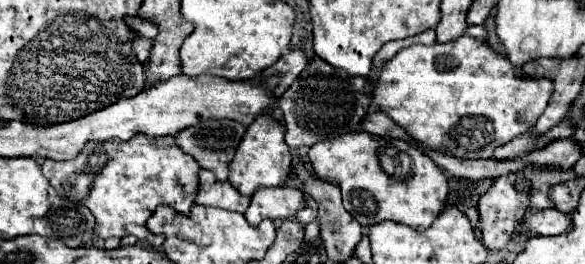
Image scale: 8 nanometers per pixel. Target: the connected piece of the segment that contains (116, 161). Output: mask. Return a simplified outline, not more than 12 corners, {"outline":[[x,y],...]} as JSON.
{"outline":[[173,136],[89,142],[45,160],[65,196],[95,178],[85,206],[99,238],[145,228],[157,206],[189,214],[201,170]]}

